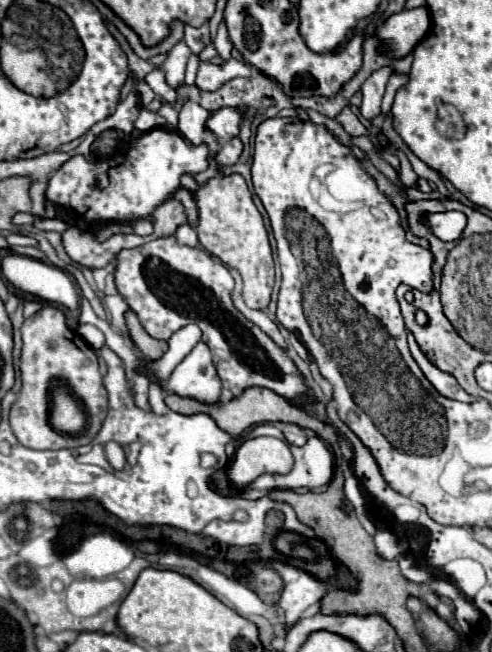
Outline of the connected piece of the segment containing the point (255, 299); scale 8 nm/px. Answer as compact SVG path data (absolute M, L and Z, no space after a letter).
M239 173L213 177L203 183L195 193L197 203L197 235L201 237L201 245L217 255L227 267L235 267L243 277L243 299L251 309L267 309L269 297L273 291L275 269L271 247L267 239L267 229L259 209L253 203L253 197L247 189L245 179Z

